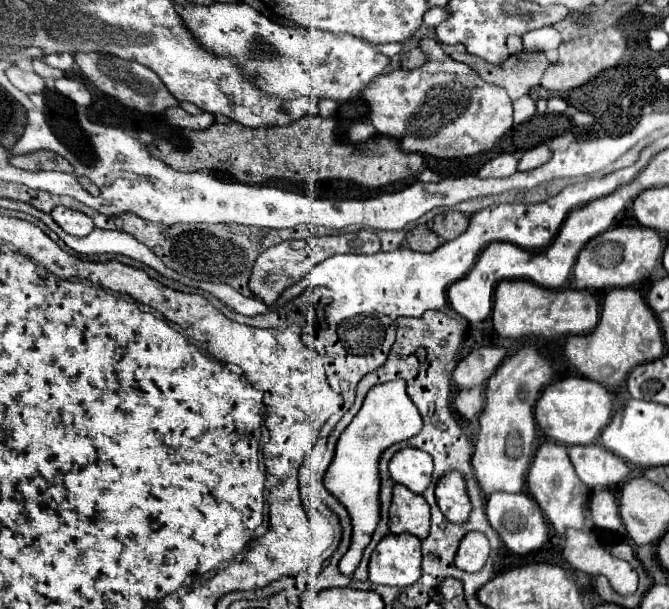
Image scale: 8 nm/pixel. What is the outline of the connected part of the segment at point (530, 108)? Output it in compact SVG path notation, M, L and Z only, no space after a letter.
M522 96L514 100L514 124L522 124L524 120L530 120L536 112L536 102L530 96Z

